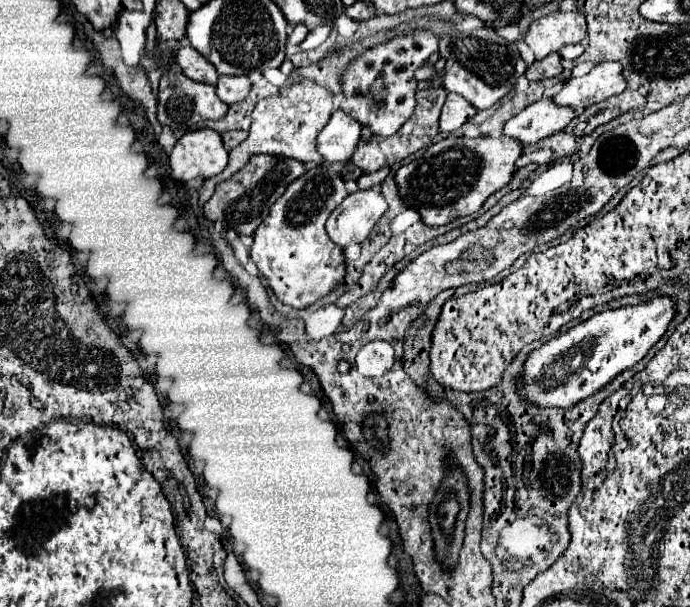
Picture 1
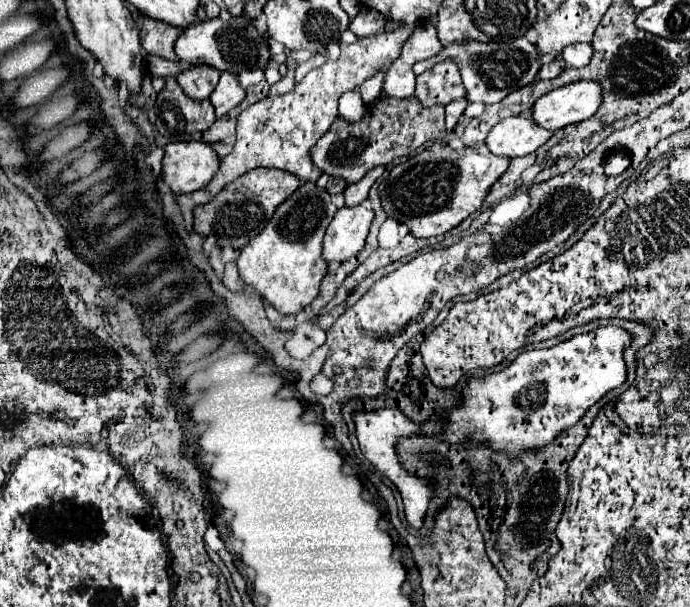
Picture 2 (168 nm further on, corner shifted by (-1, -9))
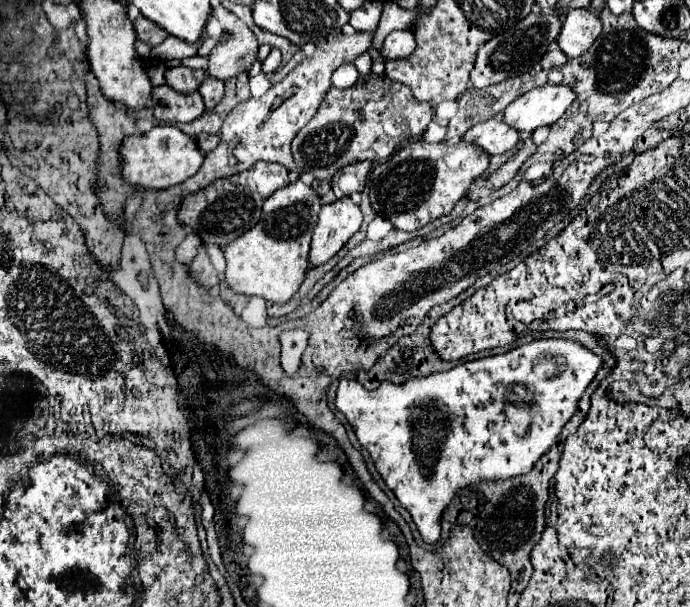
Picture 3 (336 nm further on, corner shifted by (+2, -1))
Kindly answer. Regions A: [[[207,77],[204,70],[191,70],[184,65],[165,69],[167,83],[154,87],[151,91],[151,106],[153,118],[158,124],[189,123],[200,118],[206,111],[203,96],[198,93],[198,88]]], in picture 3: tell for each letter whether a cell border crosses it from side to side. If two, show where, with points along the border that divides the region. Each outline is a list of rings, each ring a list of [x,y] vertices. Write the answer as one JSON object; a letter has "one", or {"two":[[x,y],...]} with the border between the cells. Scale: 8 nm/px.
{"A":{"two":[[167,83],[183,93],[196,92]]}}

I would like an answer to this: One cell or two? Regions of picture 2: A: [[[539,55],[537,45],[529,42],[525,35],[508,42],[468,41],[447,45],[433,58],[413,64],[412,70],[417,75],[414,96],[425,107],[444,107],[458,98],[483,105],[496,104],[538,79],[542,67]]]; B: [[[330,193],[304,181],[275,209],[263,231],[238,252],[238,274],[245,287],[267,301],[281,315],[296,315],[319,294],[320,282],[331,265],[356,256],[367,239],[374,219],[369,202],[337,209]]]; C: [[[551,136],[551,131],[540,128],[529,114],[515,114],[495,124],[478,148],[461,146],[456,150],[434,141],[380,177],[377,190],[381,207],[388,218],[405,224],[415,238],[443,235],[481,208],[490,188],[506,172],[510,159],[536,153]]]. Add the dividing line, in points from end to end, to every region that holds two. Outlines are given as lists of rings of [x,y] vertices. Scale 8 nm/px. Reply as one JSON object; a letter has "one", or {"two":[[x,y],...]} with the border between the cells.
{"A":{"two":[[417,75],[440,60],[450,57],[458,65],[466,97]]},"B":{"two":[[337,209],[326,225],[324,235],[321,238],[320,255],[329,266]]},"C":{"two":[[483,143],[491,152],[503,155],[509,159]]}}

